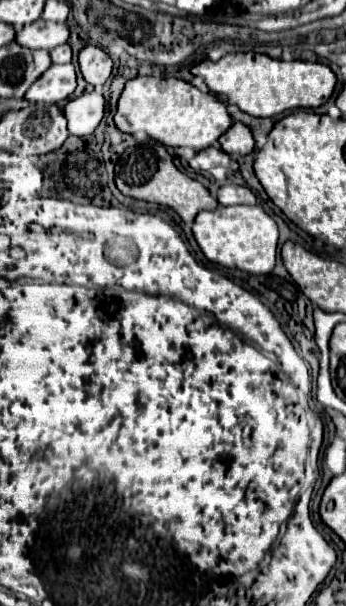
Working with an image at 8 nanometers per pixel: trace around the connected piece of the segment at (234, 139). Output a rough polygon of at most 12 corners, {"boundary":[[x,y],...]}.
{"boundary":[[233,123],[219,145],[231,157],[253,151],[249,127]]}

